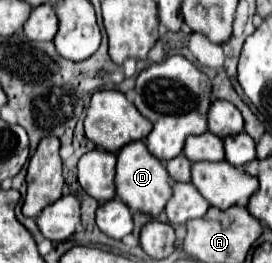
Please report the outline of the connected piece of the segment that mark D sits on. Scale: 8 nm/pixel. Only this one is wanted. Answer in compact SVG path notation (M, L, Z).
M130 142L116 156L118 156L118 166L116 166L116 194L118 194L118 198L128 208L132 208L132 212L150 214L152 218L156 218L164 210L166 202L172 196L172 182L170 182L170 176L166 176L164 164L148 152L144 142Z

